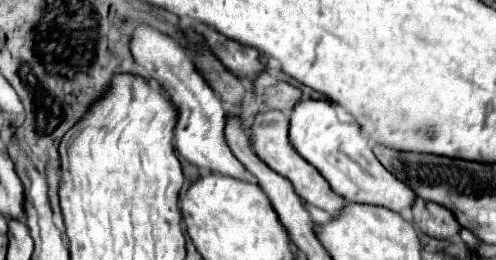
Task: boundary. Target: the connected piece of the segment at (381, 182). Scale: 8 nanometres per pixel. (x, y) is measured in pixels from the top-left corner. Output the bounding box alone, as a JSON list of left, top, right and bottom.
[290,101,414,211]

